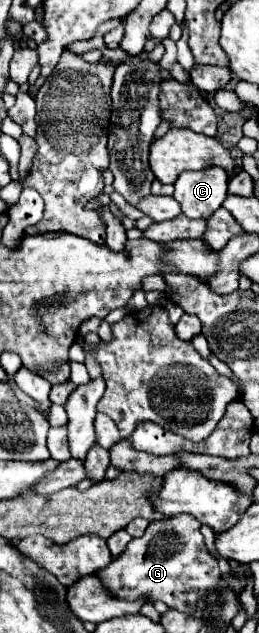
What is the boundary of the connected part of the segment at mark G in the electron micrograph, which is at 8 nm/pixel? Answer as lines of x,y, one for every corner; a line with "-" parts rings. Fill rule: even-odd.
173,515
149,523
145,535
131,539
127,551
123,551
119,559
113,559
103,571
97,571
95,577
101,579
111,597
125,601
163,601
171,609
195,615
199,603
215,591
213,585
221,579
217,561
209,555
199,527
201,523
191,515
-
179,579
187,583
179,585
-
185,585
193,585
195,589
185,589
-
113,587
119,587
119,591
113,591

